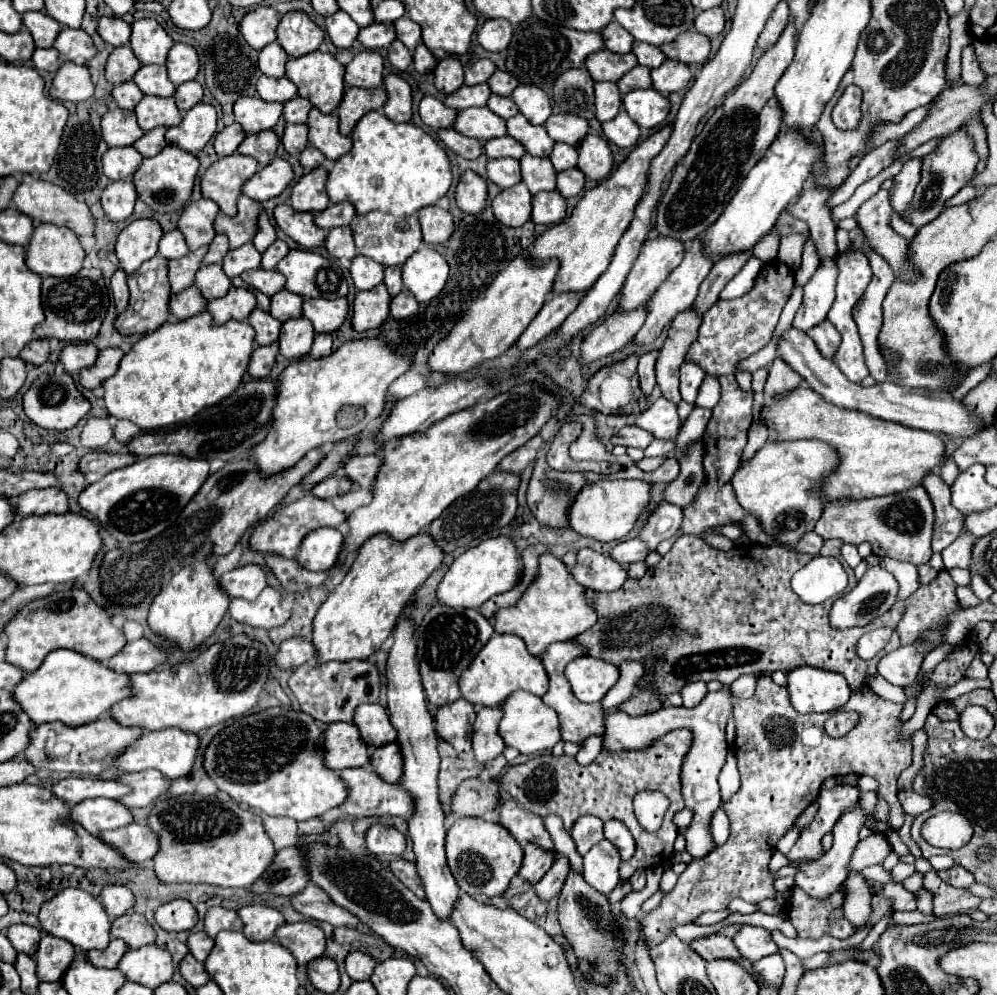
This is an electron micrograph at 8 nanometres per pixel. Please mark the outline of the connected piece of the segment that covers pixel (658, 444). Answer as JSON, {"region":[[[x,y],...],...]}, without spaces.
{"region":[[[655,439],[655,441],[645,449],[645,457],[667,455],[669,451],[673,451],[673,441],[659,441],[659,439]]]}

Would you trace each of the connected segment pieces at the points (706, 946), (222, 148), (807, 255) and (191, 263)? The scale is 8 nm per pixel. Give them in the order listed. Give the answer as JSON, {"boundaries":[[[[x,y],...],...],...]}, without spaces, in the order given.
{"boundaries":[[[[709,935],[709,937],[693,939],[691,941],[691,949],[695,953],[699,953],[705,961],[711,961],[711,959],[733,959],[733,961],[739,961],[751,973],[751,977],[757,979],[757,975],[753,973],[751,963],[745,957],[741,957],[741,953],[733,945],[733,941],[723,937],[723,935]]],[[[233,123],[233,125],[225,127],[223,131],[219,131],[215,135],[215,151],[217,151],[217,155],[227,157],[227,155],[235,153],[243,139],[245,139],[245,131],[241,129],[241,125]]],[[[807,239],[805,245],[803,245],[803,263],[801,263],[801,269],[795,275],[795,281],[799,285],[805,285],[813,277],[813,273],[817,271],[817,267],[819,267],[817,247],[815,247],[815,243],[811,239]]],[[[201,247],[197,251],[189,251],[185,257],[169,261],[169,281],[171,281],[173,293],[179,293],[179,291],[195,285],[195,273],[197,273],[205,253],[207,253],[207,247]]]]}

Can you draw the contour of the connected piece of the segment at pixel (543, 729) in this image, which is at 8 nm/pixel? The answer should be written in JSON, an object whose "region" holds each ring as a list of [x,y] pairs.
{"region":[[[515,691],[499,709],[503,711],[503,717],[499,721],[499,735],[503,737],[507,747],[515,747],[519,753],[529,755],[537,751],[549,751],[557,741],[561,741],[557,713],[547,707],[541,697],[527,691]]]}

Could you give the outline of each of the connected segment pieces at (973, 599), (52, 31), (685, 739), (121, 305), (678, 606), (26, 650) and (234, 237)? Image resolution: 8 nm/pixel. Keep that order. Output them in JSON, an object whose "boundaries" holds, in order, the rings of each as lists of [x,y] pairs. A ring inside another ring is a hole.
{"boundaries":[[[[959,587],[957,589],[957,599],[959,599],[961,607],[975,607],[977,603],[981,603],[981,599],[971,591],[971,587]]],[[[43,11],[37,13],[25,13],[23,15],[23,25],[31,31],[35,45],[37,47],[53,47],[53,41],[57,39],[61,31],[61,23],[57,23],[53,17],[49,17]]],[[[677,729],[655,739],[651,747],[641,751],[611,753],[601,749],[597,759],[589,765],[579,765],[575,757],[569,755],[555,757],[553,753],[541,753],[531,757],[527,763],[507,767],[507,771],[501,777],[501,787],[517,801],[519,807],[539,817],[547,817],[551,813],[559,815],[563,819],[565,831],[569,831],[573,823],[583,815],[595,815],[601,821],[609,821],[609,819],[623,821],[623,825],[631,831],[637,843],[637,851],[633,859],[625,861],[623,869],[619,871],[621,879],[627,881],[637,869],[649,869],[673,855],[673,847],[659,847],[659,839],[671,841],[677,835],[673,825],[673,815],[683,807],[683,799],[679,791],[679,767],[689,745],[691,745],[691,733],[687,729]],[[643,789],[657,789],[665,793],[671,801],[669,813],[665,815],[661,829],[655,833],[645,831],[639,825],[639,821],[633,817],[633,797]]],[[[121,269],[115,271],[115,275],[111,277],[111,289],[113,289],[117,313],[123,313],[129,307],[129,287],[127,287],[125,271],[121,271]]],[[[681,535],[681,537],[677,539],[677,543],[673,545],[673,549],[671,549],[655,567],[649,567],[643,577],[639,577],[639,579],[627,577],[625,583],[623,583],[623,587],[617,589],[617,591],[613,591],[613,593],[599,593],[599,591],[587,589],[587,591],[585,591],[585,599],[587,599],[587,603],[593,607],[593,611],[597,613],[597,623],[595,623],[589,631],[577,635],[573,641],[579,643],[581,647],[585,647],[585,651],[587,651],[589,657],[603,659],[605,663],[613,663],[615,667],[619,667],[619,665],[625,663],[625,661],[645,663],[647,659],[653,659],[653,661],[655,661],[653,667],[659,669],[659,671],[663,671],[663,677],[661,677],[661,679],[655,679],[655,681],[657,681],[657,689],[653,691],[653,693],[657,693],[659,697],[667,697],[669,693],[681,691],[681,687],[683,687],[685,683],[691,683],[691,681],[705,681],[705,683],[707,683],[707,681],[711,681],[711,679],[717,679],[717,681],[721,681],[721,683],[733,683],[739,675],[745,675],[745,673],[767,673],[767,675],[769,675],[769,673],[773,673],[773,671],[791,671],[791,669],[795,669],[795,667],[799,667],[799,665],[811,665],[811,667],[821,667],[821,669],[829,669],[829,671],[837,671],[837,673],[841,673],[841,675],[847,679],[847,683],[849,683],[851,689],[859,689],[861,685],[867,685],[867,679],[865,679],[867,675],[877,673],[877,663],[879,663],[879,659],[881,659],[881,653],[889,653],[889,651],[893,651],[893,649],[899,647],[897,623],[899,623],[903,611],[891,609],[889,613],[885,613],[883,617],[879,617],[879,619],[877,619],[875,623],[871,623],[869,627],[853,627],[853,629],[847,629],[847,631],[837,631],[837,629],[833,629],[833,627],[829,625],[831,601],[825,601],[825,603],[819,603],[819,605],[809,605],[809,603],[803,603],[803,601],[799,599],[799,595],[791,589],[791,577],[793,577],[801,567],[805,567],[809,561],[811,561],[811,555],[807,555],[807,553],[797,553],[797,551],[789,551],[789,549],[785,549],[783,545],[777,545],[777,543],[773,543],[773,545],[749,545],[747,549],[745,549],[745,547],[733,547],[733,549],[729,549],[729,551],[721,551],[721,549],[709,547],[709,545],[707,545],[705,541],[701,541],[697,535]],[[879,627],[889,627],[889,629],[893,629],[891,641],[889,641],[889,645],[887,645],[877,657],[873,657],[873,659],[869,659],[869,661],[863,661],[863,659],[855,653],[855,645],[857,645],[857,641],[859,641],[859,637],[861,637],[863,633],[873,631],[873,629],[879,629]]],[[[83,589],[55,591],[49,597],[27,603],[5,625],[3,631],[7,635],[5,661],[15,667],[21,667],[25,673],[35,671],[45,659],[45,655],[59,647],[77,651],[101,663],[105,663],[125,647],[123,631],[111,625],[111,615],[105,613],[99,605],[95,605]]],[[[247,195],[239,197],[237,207],[239,207],[239,211],[235,217],[227,217],[227,215],[219,213],[219,217],[215,221],[217,233],[223,233],[229,237],[231,249],[237,249],[237,247],[253,241],[253,235],[257,233],[257,217],[261,211],[259,203],[253,199],[247,199]]]]}

